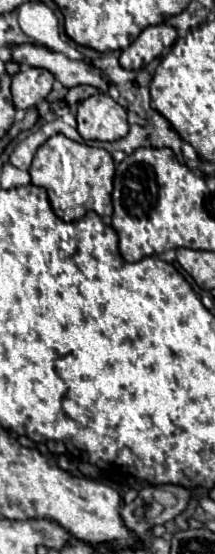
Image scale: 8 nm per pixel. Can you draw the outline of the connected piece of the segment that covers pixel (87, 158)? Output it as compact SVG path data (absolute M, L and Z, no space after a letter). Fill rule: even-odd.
M54 135L38 147L30 167L30 177L34 185L42 185L46 189L50 205L62 221L76 221L88 211L94 211L100 217L112 215L110 195L114 181L114 161L106 149L88 147L64 135Z

